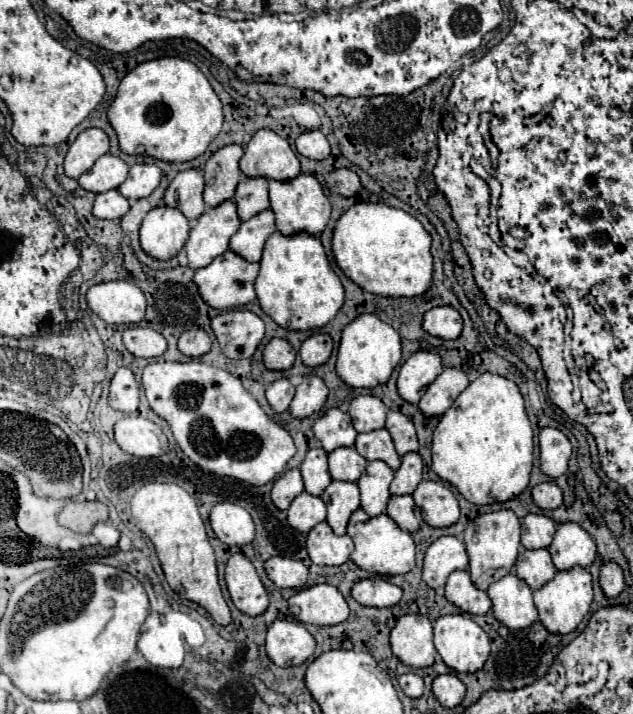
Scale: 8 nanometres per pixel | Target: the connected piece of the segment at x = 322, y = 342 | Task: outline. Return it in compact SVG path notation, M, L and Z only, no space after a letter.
M314 333L312 337L308 337L300 347L300 357L302 357L304 365L318 367L318 365L326 363L332 353L332 345L334 343L328 333Z

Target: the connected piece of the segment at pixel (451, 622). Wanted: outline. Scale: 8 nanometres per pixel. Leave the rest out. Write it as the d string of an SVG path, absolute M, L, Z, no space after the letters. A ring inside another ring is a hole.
M442 615L434 621L434 645L442 661L458 673L482 669L490 655L490 639L470 617Z

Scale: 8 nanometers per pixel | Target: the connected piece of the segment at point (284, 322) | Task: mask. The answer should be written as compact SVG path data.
M306 231L294 235L272 233L264 245L256 293L262 309L286 329L316 329L330 323L344 303L344 287L332 271L322 241Z

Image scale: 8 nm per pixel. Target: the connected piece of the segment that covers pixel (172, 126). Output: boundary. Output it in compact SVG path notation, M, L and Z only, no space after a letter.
M160 57L130 71L108 109L120 149L128 155L148 155L160 161L190 161L202 155L222 129L222 103L204 73L190 61Z

